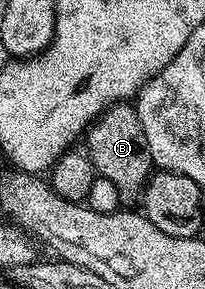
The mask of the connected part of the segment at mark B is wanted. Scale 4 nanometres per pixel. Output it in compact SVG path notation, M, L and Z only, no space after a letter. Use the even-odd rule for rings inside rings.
M127 101L112 103L87 128L85 146L89 157L93 157L96 176L116 186L120 204L138 204L143 198L147 182L151 180L153 164L149 141L145 141L145 129L141 129L141 117L137 117L134 106Z

